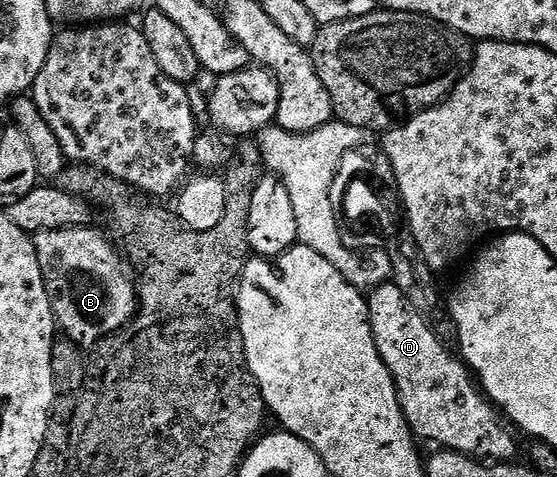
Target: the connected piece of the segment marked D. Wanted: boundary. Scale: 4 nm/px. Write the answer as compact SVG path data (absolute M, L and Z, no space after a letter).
M393 282L372 288L368 292L367 302L369 324L379 357L393 374L401 408L414 436L421 441L430 439L437 443L433 445L438 448L458 451L461 455L481 461L516 460L514 432L497 420L498 412L494 404L475 386L464 362L437 340L436 333L425 324L428 323L426 316L404 299L403 293Z

